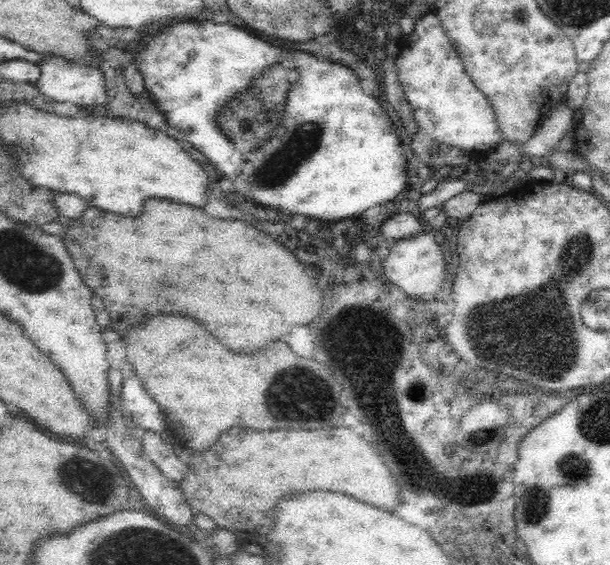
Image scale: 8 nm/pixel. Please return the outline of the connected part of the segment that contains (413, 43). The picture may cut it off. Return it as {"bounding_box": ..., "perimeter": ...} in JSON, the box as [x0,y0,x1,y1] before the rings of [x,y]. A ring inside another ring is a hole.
{"bounding_box":[398,11,505,160],"perimeter":[[[434,11],[416,20],[412,33],[403,34],[399,41],[398,80],[412,109],[414,123],[418,125],[416,134],[411,136],[411,148],[416,156],[421,160],[429,158],[437,143],[448,144],[450,149],[457,148],[469,155],[484,155],[505,141],[490,99],[466,72],[454,43]]]}

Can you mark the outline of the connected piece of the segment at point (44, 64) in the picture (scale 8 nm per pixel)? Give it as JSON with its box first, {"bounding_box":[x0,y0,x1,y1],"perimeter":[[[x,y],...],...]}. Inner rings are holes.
{"bounding_box":[35,56,106,107],"perimeter":[[[48,56],[37,62],[40,74],[35,82],[40,92],[54,102],[74,102],[82,107],[92,107],[106,100],[104,70],[70,62],[59,56]]]}

